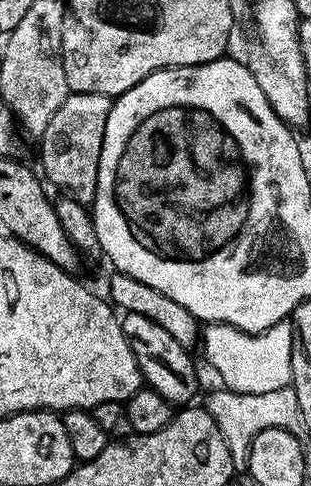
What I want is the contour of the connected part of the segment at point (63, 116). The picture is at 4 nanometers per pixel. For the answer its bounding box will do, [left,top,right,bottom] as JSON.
[40,92,113,205]

